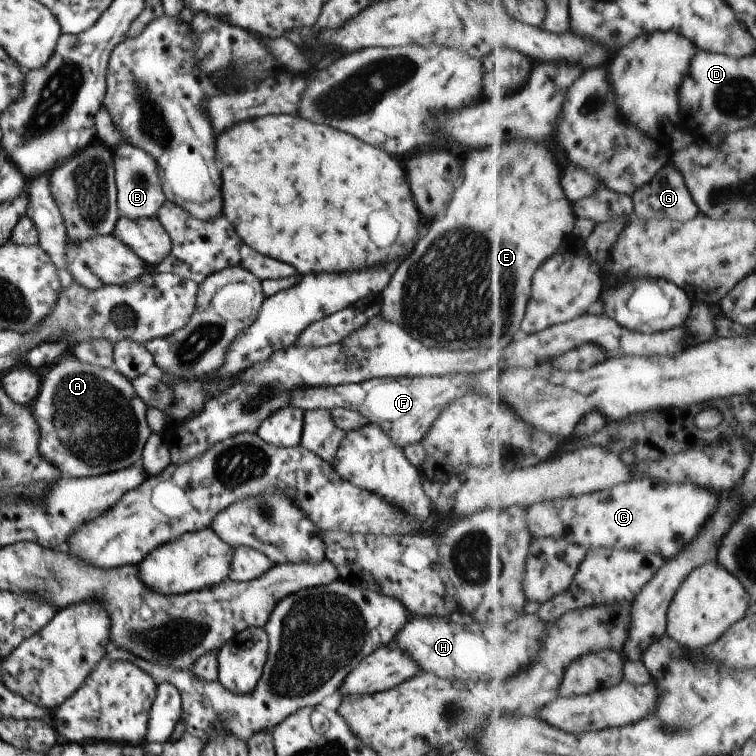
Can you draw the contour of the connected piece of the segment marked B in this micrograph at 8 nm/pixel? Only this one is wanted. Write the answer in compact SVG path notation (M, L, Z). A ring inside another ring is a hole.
M122 143L113 151L115 180L117 186L117 209L119 216L128 220L138 218L156 218L162 208L165 194L162 188L158 163L145 150L129 143Z

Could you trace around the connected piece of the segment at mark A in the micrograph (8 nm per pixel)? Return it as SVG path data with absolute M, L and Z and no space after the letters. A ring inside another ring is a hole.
M70 356L58 362L44 376L40 392L29 407L40 430L40 456L58 468L62 478L88 478L130 466L143 468L143 448L153 433L146 422L148 407L136 394L130 379L122 376L115 368L89 365Z

